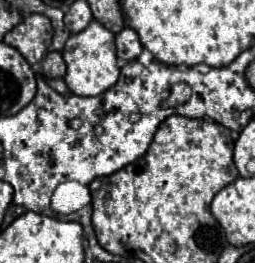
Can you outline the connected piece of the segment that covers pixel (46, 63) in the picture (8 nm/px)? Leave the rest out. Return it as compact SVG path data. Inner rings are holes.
M56 50L46 54L46 58L42 60L42 66L44 66L46 78L62 78L66 74L66 64L62 60L62 54Z

